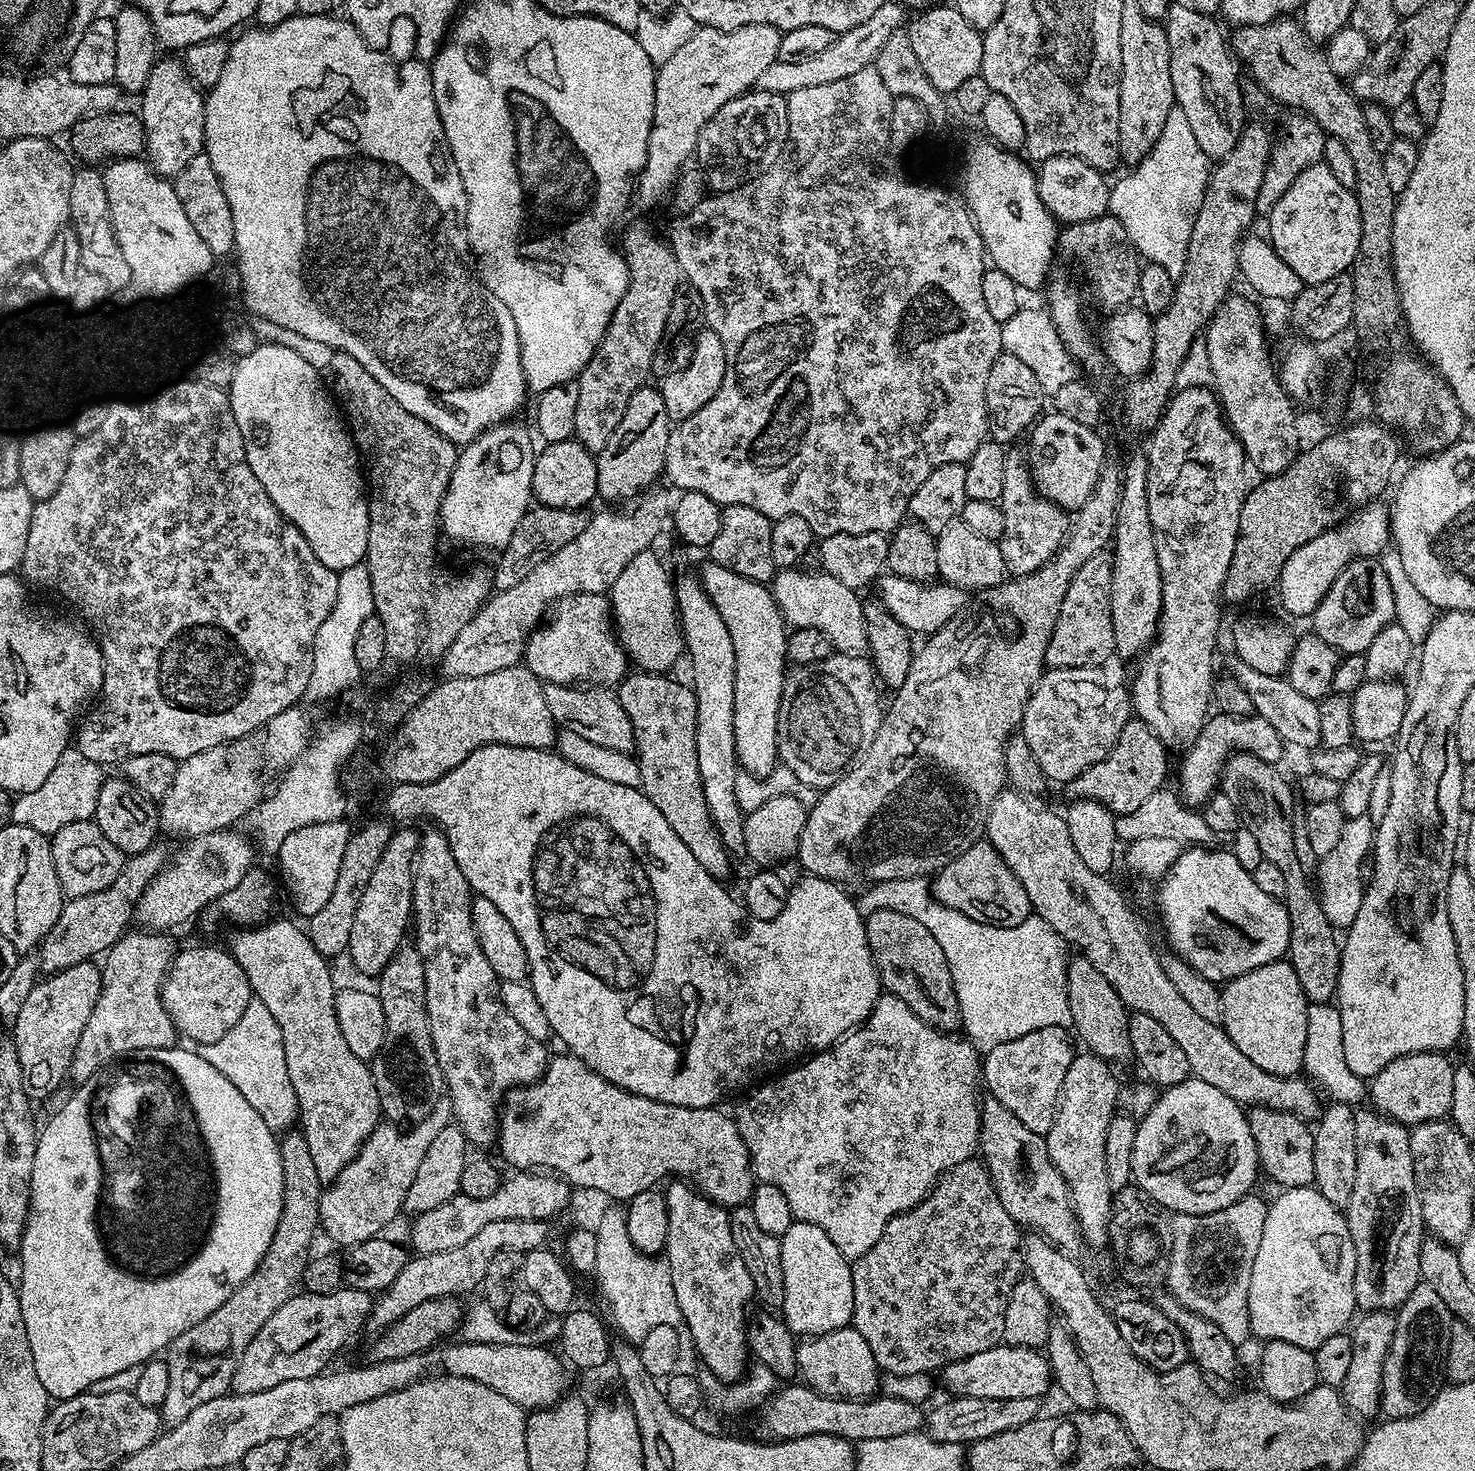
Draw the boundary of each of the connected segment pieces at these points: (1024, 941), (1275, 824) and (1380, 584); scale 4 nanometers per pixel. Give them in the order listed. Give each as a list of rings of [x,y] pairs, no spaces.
[[[937,914],[930,920],[934,938],[946,954],[954,994],[960,1007],[959,1023],[964,1024],[963,1031],[972,1043],[981,1050],[987,1050],[1002,1046],[1002,1042],[1022,1038],[1022,1034],[1042,1030],[1046,1026],[1071,1029],[1068,967],[1066,955],[1060,950],[1061,937],[1057,932],[1035,914],[1029,915],[1027,920],[1013,928],[995,928],[992,924],[976,928],[977,924],[978,922],[959,914],[955,914],[951,919]]]
[[[1261,806],[1257,813],[1253,813],[1250,818],[1242,821],[1243,827],[1248,828],[1252,835],[1252,840],[1256,843],[1256,848],[1260,851],[1259,855],[1265,860],[1274,862],[1284,879],[1284,898],[1283,906],[1288,911],[1288,921],[1290,922],[1290,942],[1286,953],[1290,961],[1294,974],[1298,974],[1298,982],[1302,986],[1304,995],[1312,1002],[1328,1002],[1335,997],[1336,980],[1340,977],[1340,950],[1337,933],[1331,922],[1327,920],[1323,912],[1321,901],[1318,899],[1317,889],[1312,889],[1312,884],[1308,881],[1308,876],[1304,873],[1304,868],[1300,865],[1300,856],[1296,853],[1296,840],[1292,837],[1292,816],[1288,812],[1283,812],[1280,808],[1273,806]]]
[[[1357,558],[1350,562],[1349,568],[1342,570],[1338,578],[1325,593],[1315,612],[1310,617],[1311,631],[1330,647],[1340,654],[1363,654],[1370,642],[1378,636],[1387,624],[1393,623],[1396,618],[1394,610],[1394,592],[1388,581],[1388,572],[1372,558]]]

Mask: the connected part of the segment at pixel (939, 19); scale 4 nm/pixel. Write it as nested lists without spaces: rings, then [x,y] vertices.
[[[955,6],[948,8],[929,7],[921,11],[921,15],[912,24],[912,32],[907,33],[914,55],[926,70],[926,78],[934,82],[941,94],[955,94],[958,86],[966,82],[966,78],[981,75],[982,54],[984,53],[984,37],[981,29],[976,28],[964,17]]]

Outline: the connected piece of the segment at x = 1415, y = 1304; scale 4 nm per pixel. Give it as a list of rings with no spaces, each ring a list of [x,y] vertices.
[[[1420,1283],[1412,1291],[1396,1312],[1396,1329],[1394,1342],[1390,1342],[1386,1362],[1382,1366],[1380,1382],[1380,1412],[1389,1420],[1408,1420],[1417,1416],[1434,1399],[1442,1387],[1442,1357],[1448,1350],[1448,1335],[1452,1333],[1454,1317],[1453,1309],[1442,1298],[1438,1298],[1438,1290],[1434,1286]]]

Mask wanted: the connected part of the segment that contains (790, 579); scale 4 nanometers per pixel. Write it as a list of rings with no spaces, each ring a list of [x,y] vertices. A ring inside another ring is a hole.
[[[781,571],[774,580],[776,600],[784,600],[784,604],[796,604],[796,621],[791,627],[822,630],[831,638],[833,649],[837,653],[845,652],[848,656],[856,656],[864,651],[867,653],[870,648],[868,624],[864,621],[864,608],[856,597],[859,596],[857,589],[844,586],[841,581],[827,574],[807,576],[800,571]]]

